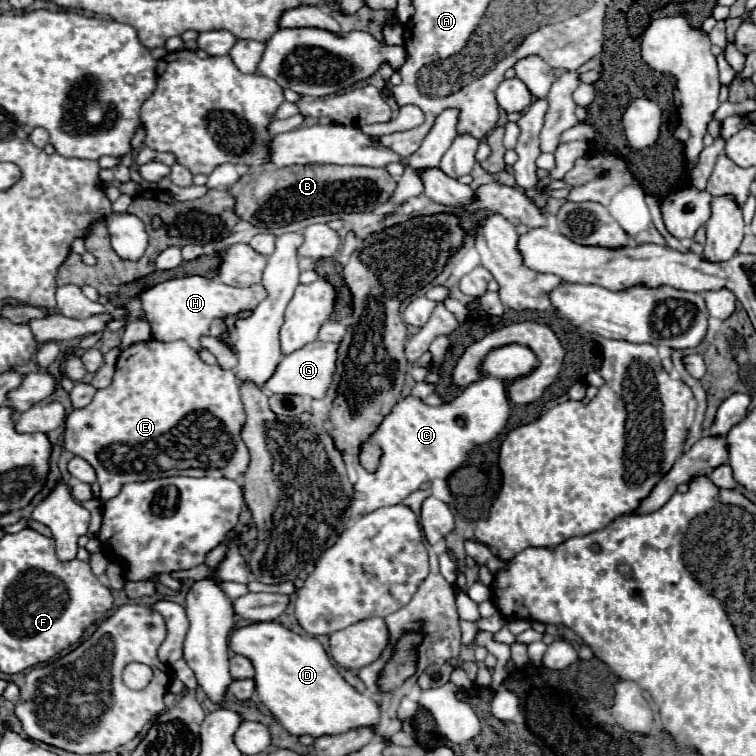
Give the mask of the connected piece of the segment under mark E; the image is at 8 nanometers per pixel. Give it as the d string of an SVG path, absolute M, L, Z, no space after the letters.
M146 340L146 342L138 342L130 348L124 348L118 356L116 362L116 372L112 378L112 384L108 388L96 390L94 400L80 410L74 410L66 416L64 420L64 448L68 452L72 452L74 456L84 458L96 472L96 482L100 484L100 498L114 498L120 492L120 486L124 486L124 482L144 482L144 480L154 480L154 478L166 478L166 476L212 476L212 478L230 478L230 480L238 480L244 470L248 468L248 448L244 446L242 438L240 438L240 422L244 422L244 412L240 406L240 392L236 386L238 378L232 370L226 370L218 364L206 364L200 360L198 350L190 348L184 340L174 340L174 342L160 342L160 340Z

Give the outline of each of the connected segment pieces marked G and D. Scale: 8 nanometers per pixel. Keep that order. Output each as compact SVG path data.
M314 340L292 354L284 354L280 364L276 366L276 372L266 380L264 388L272 394L300 394L310 398L322 398L332 382L334 364L336 364L336 348L338 344L334 342Z
M254 622L248 626L242 626L232 632L230 650L234 654L246 656L254 666L254 682L256 692L260 700L266 704L266 708L280 720L280 724L296 736L308 734L312 738L324 736L324 734L342 734L352 728L360 726L376 726L380 722L380 708L374 698L358 694L334 668L334 664L328 660L328 654L324 646L314 636L300 636L288 628L284 628L278 622Z

